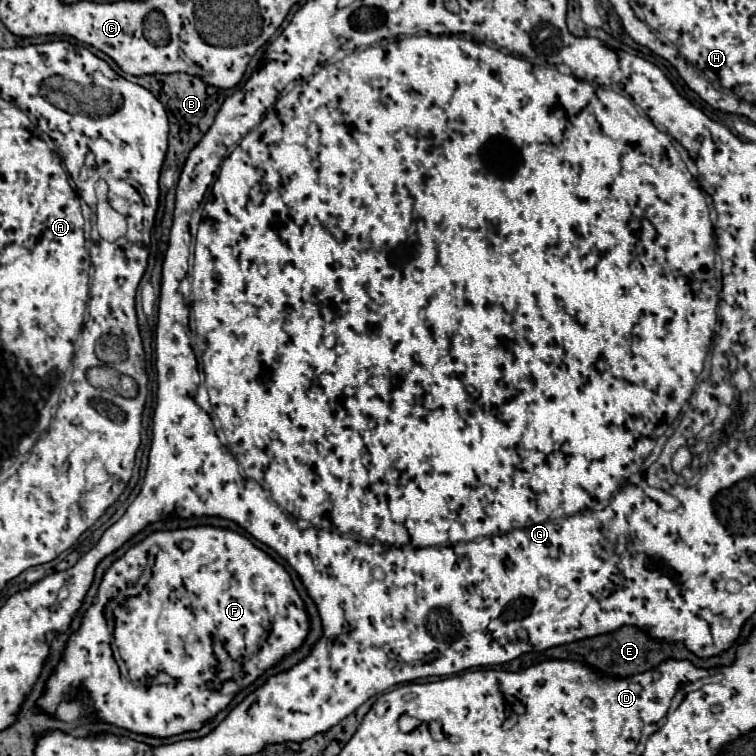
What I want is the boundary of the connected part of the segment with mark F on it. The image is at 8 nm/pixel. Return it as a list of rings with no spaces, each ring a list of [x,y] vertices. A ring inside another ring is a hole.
[[[214,526],[154,532],[132,546],[106,570],[98,590],[98,602],[88,608],[80,630],[72,634],[64,650],[64,660],[48,678],[46,692],[38,704],[42,710],[50,712],[50,708],[58,706],[64,690],[84,682],[84,690],[96,700],[94,708],[98,710],[98,716],[114,726],[158,738],[198,730],[232,700],[230,696],[218,694],[216,686],[212,686],[218,674],[218,660],[212,650],[214,638],[220,638],[232,656],[244,658],[244,686],[252,684],[264,670],[304,642],[308,634],[308,616],[300,596],[292,590],[294,586],[288,572],[238,532]],[[142,574],[150,574],[144,590],[118,604],[110,620],[106,616],[106,606],[110,606],[124,590],[136,586]],[[160,672],[172,680],[156,680]]]

